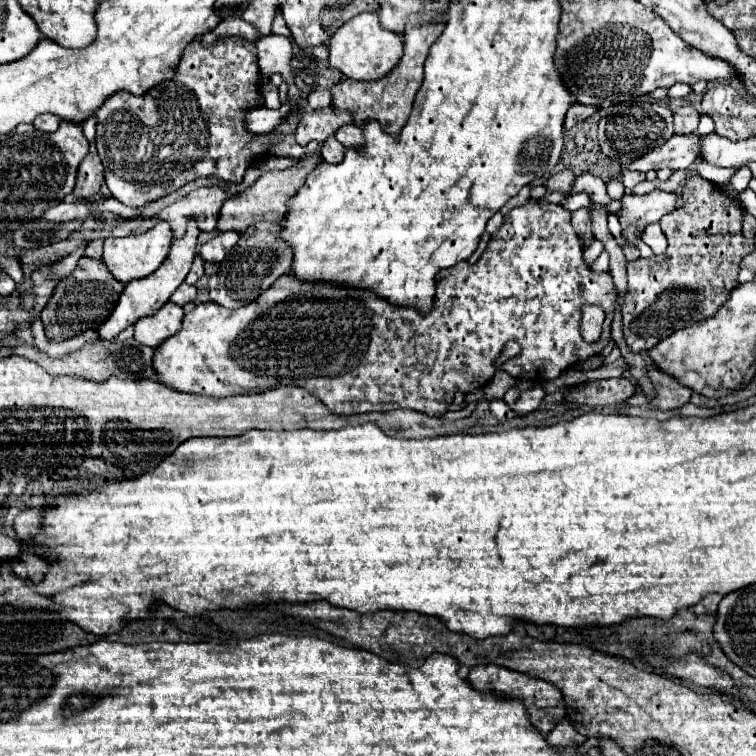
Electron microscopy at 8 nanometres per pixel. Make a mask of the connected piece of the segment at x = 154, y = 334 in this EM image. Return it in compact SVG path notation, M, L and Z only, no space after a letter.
M166 303L156 315L144 317L134 325L134 337L140 343L156 349L160 341L176 335L182 329L182 319L184 319L182 307Z

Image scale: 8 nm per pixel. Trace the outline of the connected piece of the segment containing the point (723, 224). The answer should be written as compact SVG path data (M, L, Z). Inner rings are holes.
M692 175L686 179L682 189L683 205L660 219L664 235L668 235L668 249L656 257L640 257L628 263L628 287L622 303L624 315L624 337L634 353L642 353L670 337L674 331L684 329L696 321L714 317L718 309L728 301L730 291L738 283L740 261L754 251L754 241L742 235L742 205L728 197L718 185Z

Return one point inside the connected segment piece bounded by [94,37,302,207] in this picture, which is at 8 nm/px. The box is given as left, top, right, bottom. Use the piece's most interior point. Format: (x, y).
(193, 127)

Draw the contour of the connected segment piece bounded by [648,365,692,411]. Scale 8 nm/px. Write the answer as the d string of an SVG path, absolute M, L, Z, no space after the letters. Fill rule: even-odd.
M648 365L648 375L656 387L656 397L651 404L662 411L678 409L690 401L692 391L688 387L682 387L676 379L662 373L654 365Z

